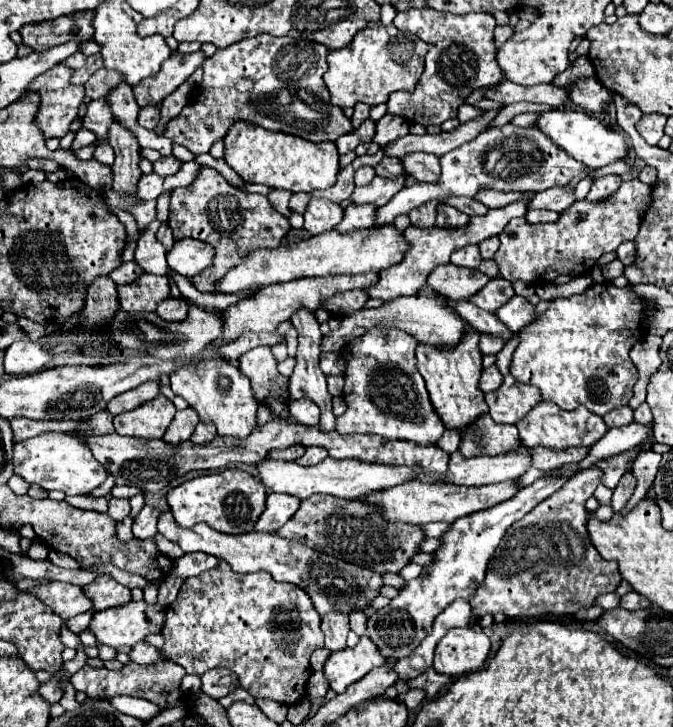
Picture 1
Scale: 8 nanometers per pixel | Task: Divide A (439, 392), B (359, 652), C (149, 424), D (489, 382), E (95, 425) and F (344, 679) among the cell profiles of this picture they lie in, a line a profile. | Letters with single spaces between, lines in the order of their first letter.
A
B F
C
D
E

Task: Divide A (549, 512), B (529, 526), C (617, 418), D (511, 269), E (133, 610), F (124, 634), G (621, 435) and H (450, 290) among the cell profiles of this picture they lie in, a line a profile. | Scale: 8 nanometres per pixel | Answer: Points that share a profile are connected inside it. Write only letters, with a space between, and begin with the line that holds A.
A B
C
D
E F
G
H

